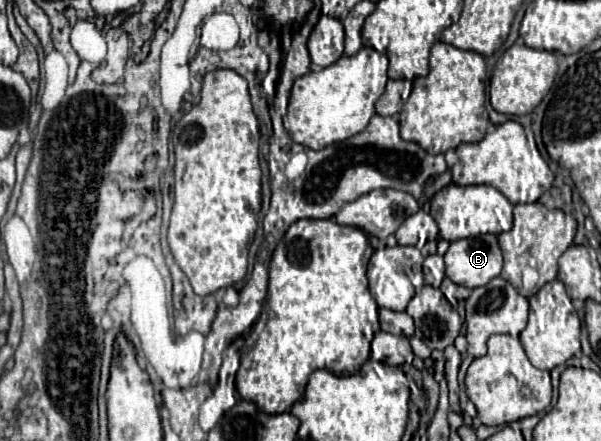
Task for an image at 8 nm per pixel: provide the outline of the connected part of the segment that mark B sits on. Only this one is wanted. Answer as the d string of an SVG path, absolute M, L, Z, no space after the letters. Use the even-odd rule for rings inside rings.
M495 234L455 240L443 258L447 276L465 288L485 286L503 268L503 254Z

